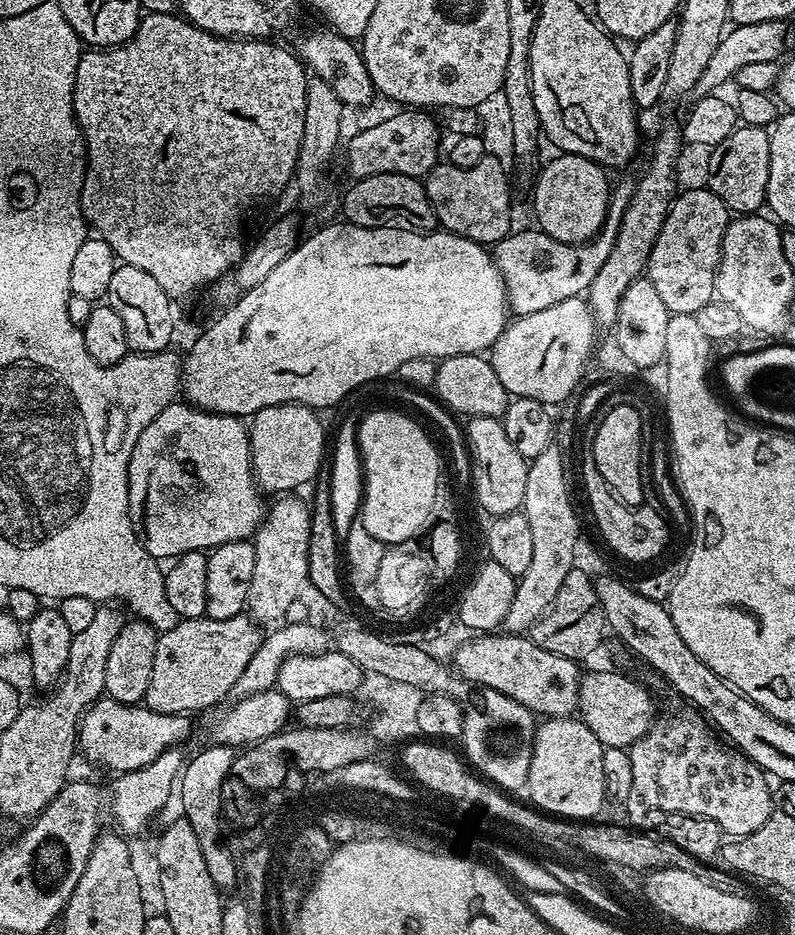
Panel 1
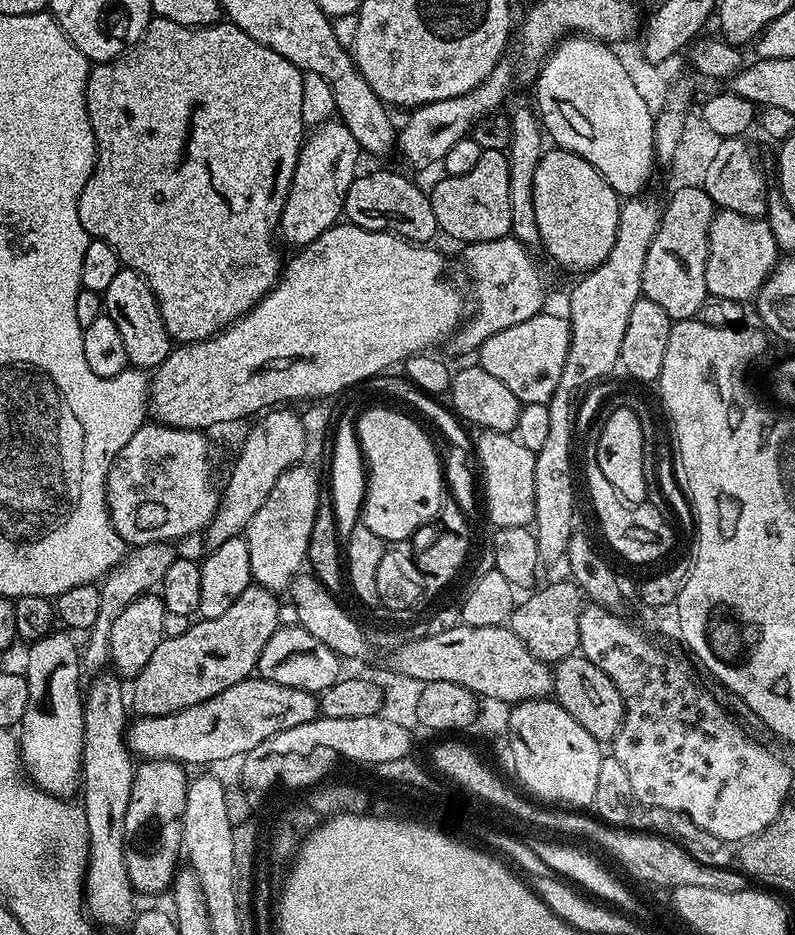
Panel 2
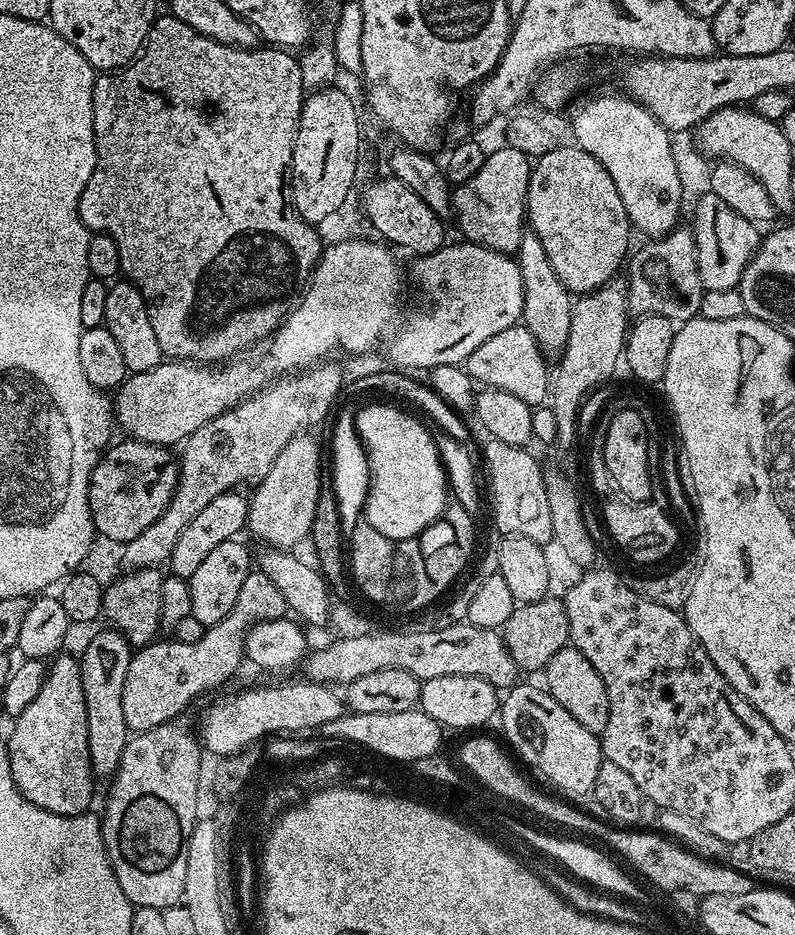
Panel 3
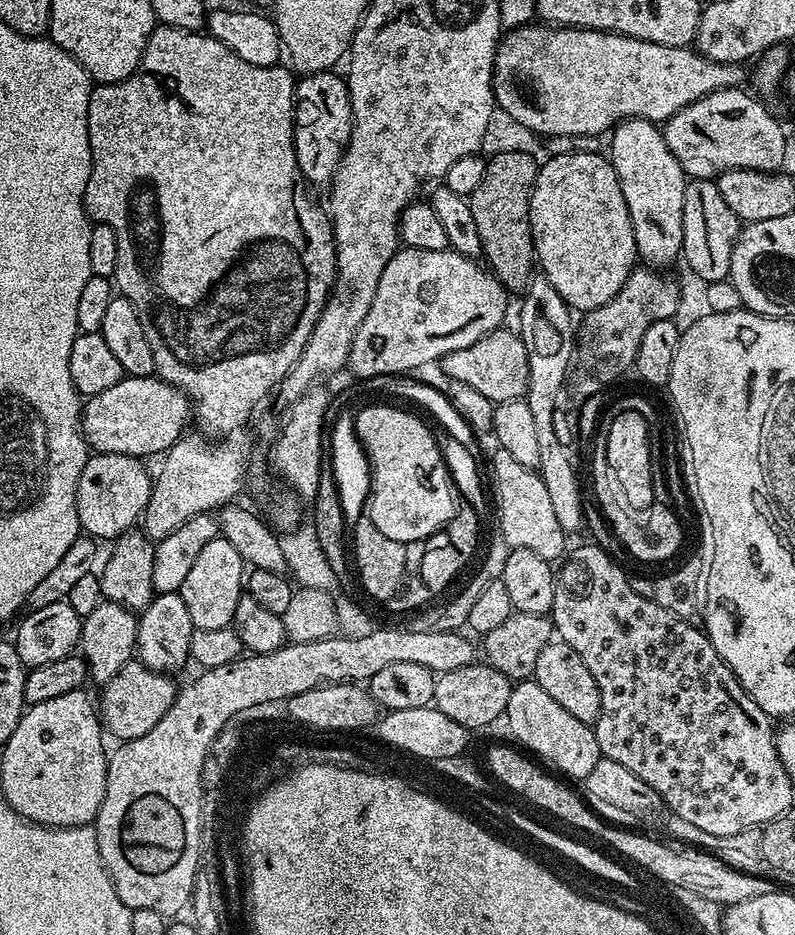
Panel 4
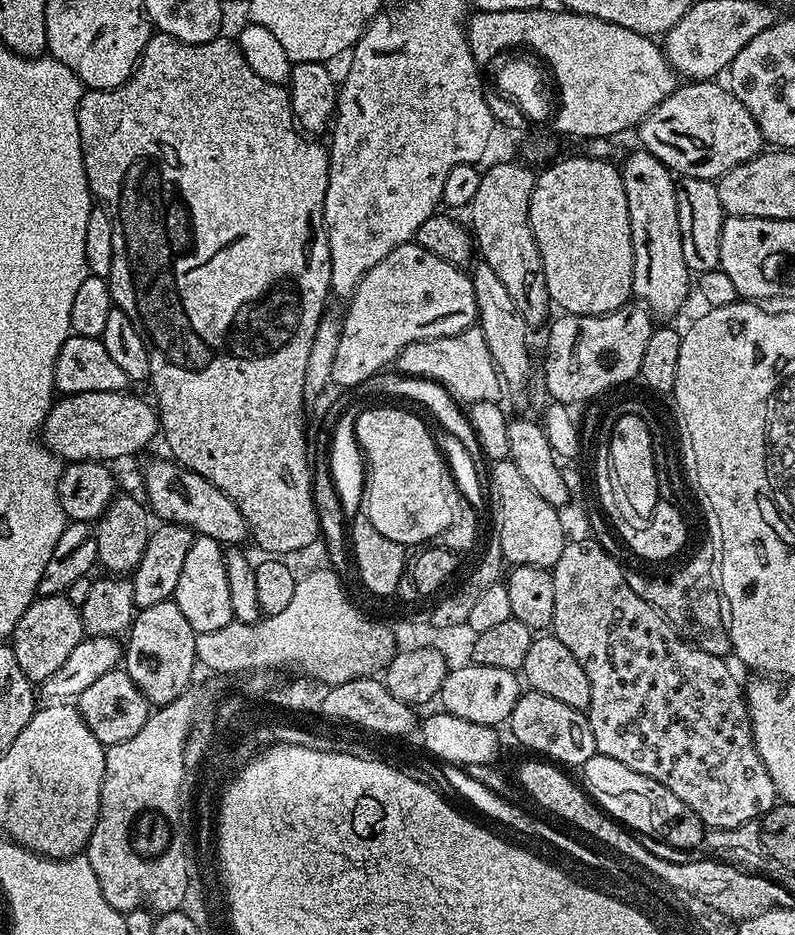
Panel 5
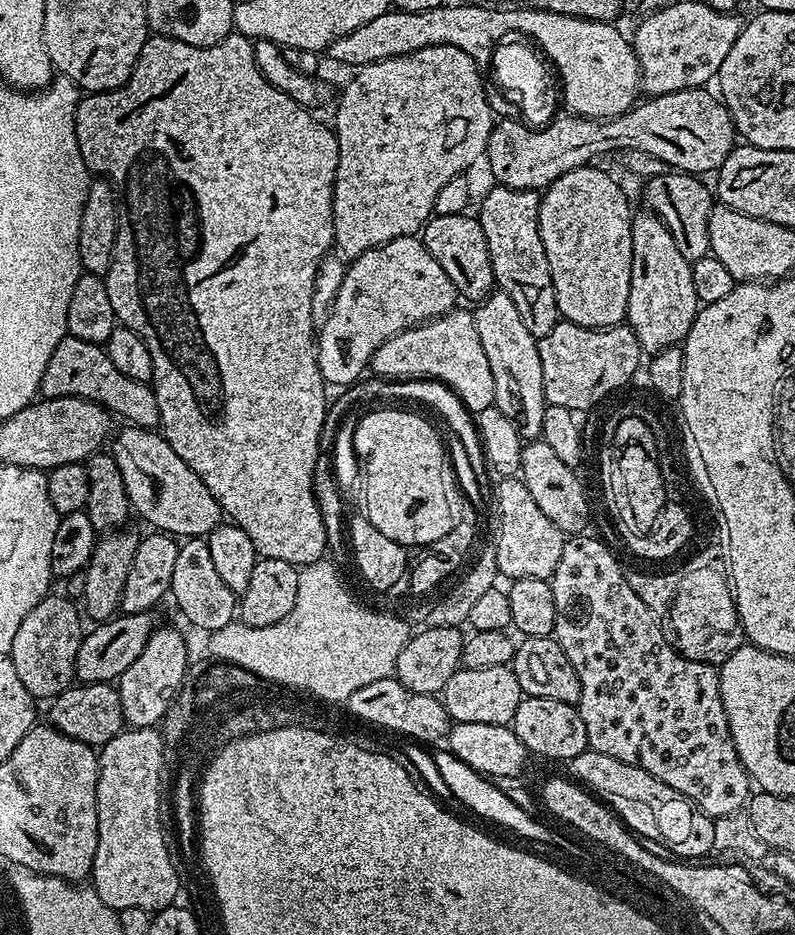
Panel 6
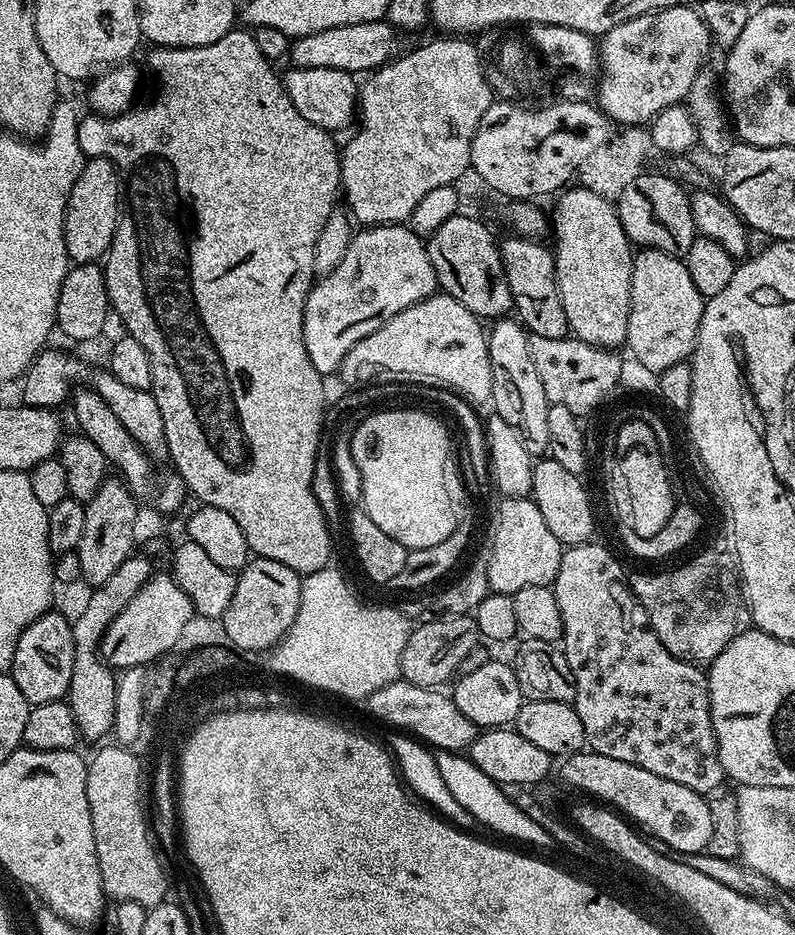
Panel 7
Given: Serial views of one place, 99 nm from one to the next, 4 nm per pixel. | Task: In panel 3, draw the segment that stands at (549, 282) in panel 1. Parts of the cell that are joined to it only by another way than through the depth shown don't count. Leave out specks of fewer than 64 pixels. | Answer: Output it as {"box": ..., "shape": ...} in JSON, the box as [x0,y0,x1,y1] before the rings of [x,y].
{"box":[389,243,524,370],"shape":[[[445,243],[437,252],[413,259],[412,280],[420,291],[420,305],[396,333],[391,333],[389,365],[400,370],[463,365],[486,338],[521,323],[524,295],[515,259],[480,244],[459,243]]]}

